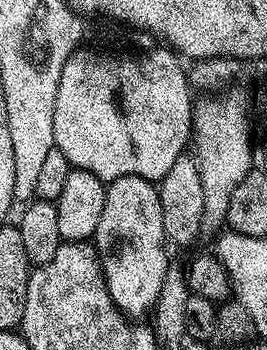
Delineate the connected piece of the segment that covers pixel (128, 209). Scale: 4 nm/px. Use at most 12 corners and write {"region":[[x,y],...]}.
{"region":[[108,183],[92,241],[118,310],[157,305],[165,255],[161,192]]}

